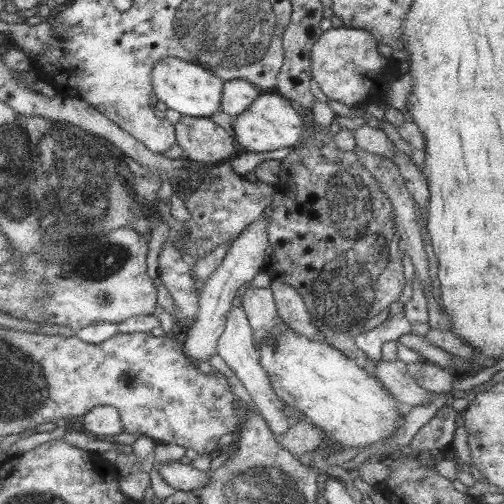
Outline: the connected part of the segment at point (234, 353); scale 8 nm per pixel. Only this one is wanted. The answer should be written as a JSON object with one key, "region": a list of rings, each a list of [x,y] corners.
{"region":[[[232,307],[227,312],[225,321],[224,330],[216,343],[214,354],[225,361],[225,365],[231,369],[235,377],[241,382],[241,385],[245,387],[251,401],[255,403],[258,412],[264,417],[275,436],[283,436],[284,432],[291,426],[288,417],[285,416],[285,403],[273,392],[265,369],[262,368],[259,362],[260,356],[256,352],[253,343],[253,332],[248,324],[247,314],[244,313],[241,307]]]}

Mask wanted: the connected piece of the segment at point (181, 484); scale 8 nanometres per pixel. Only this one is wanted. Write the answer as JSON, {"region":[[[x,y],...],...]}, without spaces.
{"region":[[[179,461],[161,462],[155,469],[165,482],[177,491],[192,491],[197,494],[208,478],[205,472],[195,469],[191,464],[181,464]]]}

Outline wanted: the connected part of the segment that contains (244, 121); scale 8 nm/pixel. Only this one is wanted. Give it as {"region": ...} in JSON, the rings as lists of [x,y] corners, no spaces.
{"region":[[[261,91],[253,103],[234,118],[232,124],[234,138],[242,152],[269,152],[275,149],[283,152],[287,147],[295,147],[303,130],[305,126],[301,112],[297,112],[287,98],[267,91]]]}

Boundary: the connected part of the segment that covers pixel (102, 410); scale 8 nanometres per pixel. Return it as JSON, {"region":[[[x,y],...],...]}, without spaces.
{"region":[[[108,406],[93,407],[82,416],[81,426],[88,435],[110,440],[114,434],[119,434],[123,430],[117,409]]]}

